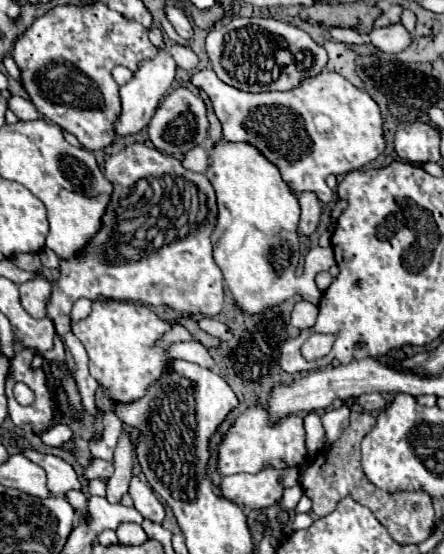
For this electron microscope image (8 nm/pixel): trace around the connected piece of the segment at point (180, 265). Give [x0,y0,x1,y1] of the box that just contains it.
[48,143,224,415]

